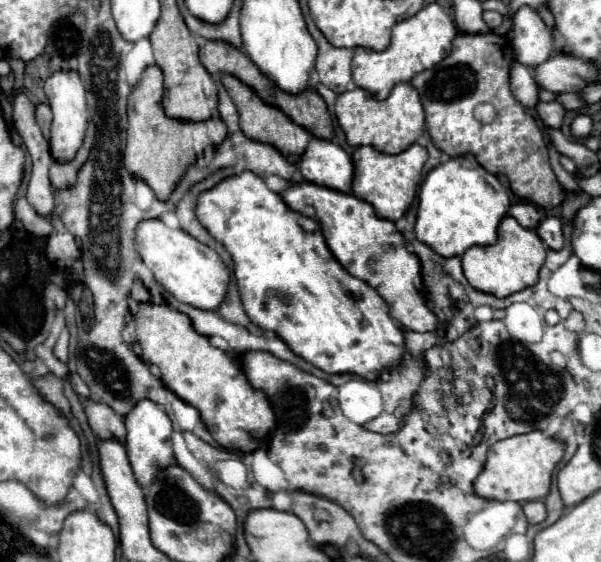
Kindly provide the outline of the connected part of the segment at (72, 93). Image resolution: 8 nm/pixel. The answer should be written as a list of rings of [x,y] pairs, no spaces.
[[[59,70],[45,80],[43,90],[45,90],[45,96],[49,98],[49,106],[53,110],[53,124],[51,124],[51,138],[49,138],[51,156],[59,162],[71,160],[77,154],[77,150],[83,142],[83,136],[85,136],[85,128],[87,128],[85,88],[75,70]]]

